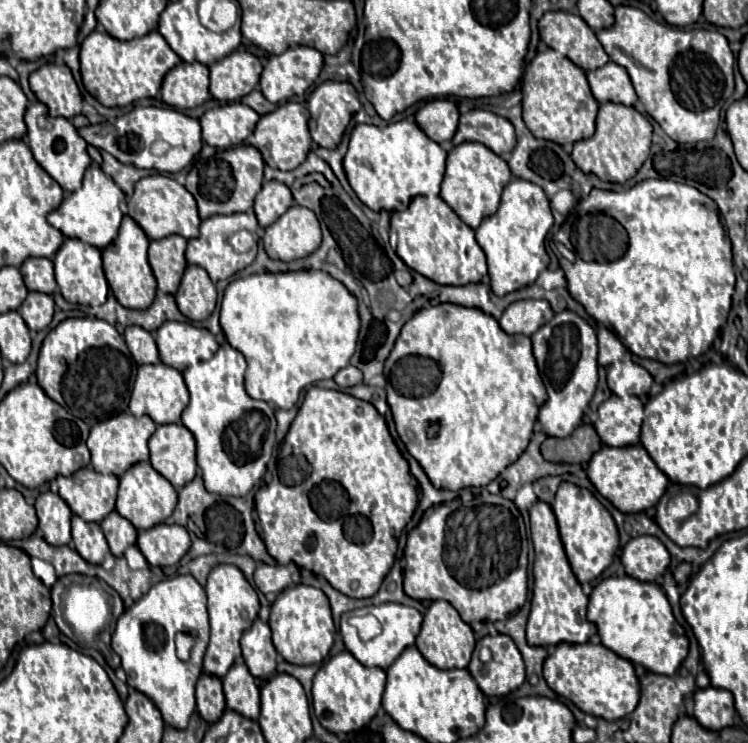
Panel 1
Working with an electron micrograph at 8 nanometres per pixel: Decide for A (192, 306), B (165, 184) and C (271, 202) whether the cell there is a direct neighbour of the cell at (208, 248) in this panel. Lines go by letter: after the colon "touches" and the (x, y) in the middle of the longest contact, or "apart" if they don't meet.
A: touches (203, 269)
B: touches (198, 231)
C: touches (257, 219)

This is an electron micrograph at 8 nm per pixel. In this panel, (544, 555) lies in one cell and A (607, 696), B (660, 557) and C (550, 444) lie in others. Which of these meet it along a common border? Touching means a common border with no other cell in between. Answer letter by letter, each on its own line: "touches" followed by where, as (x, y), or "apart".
A: touches (571, 643)
B: apart
C: apart

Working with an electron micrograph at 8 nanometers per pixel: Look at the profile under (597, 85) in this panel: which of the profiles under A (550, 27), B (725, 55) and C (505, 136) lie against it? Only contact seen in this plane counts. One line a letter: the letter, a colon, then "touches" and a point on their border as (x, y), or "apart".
A: touches (598, 67)
B: touches (629, 77)
C: apart

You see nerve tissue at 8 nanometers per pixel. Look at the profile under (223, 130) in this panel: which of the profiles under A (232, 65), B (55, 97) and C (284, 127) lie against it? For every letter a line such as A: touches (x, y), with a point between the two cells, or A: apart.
A: touches (232, 101)
B: apart
C: touches (253, 130)

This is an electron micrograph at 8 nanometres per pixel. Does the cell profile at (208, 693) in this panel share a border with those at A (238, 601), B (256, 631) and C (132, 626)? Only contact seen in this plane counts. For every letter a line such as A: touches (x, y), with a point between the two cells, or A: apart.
A: touches (212, 674)
B: apart
C: touches (194, 692)

